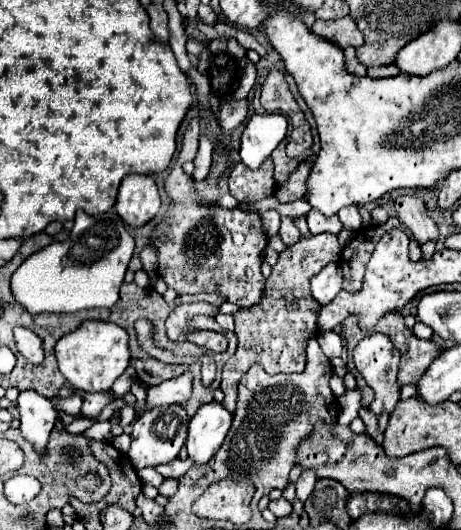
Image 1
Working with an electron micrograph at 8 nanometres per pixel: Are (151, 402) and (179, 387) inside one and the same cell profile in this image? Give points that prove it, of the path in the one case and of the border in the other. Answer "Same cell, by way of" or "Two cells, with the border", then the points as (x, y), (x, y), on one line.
Same cell, by way of (165, 393)

